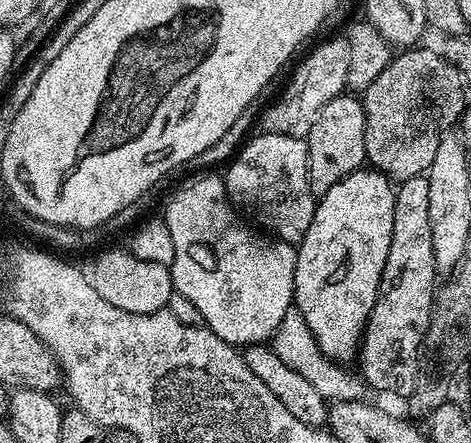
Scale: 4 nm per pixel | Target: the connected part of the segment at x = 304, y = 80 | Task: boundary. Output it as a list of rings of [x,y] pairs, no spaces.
[[[347,39],[328,40],[320,44],[300,65],[292,76],[292,81],[284,88],[284,93],[269,106],[260,120],[260,128],[265,132],[307,137],[314,118],[322,114],[322,106],[347,89],[346,70],[350,66],[350,46]]]

